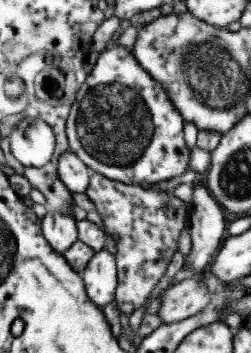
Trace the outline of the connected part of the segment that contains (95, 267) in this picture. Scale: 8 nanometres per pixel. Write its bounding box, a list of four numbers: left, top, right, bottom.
[80,248,117,307]

